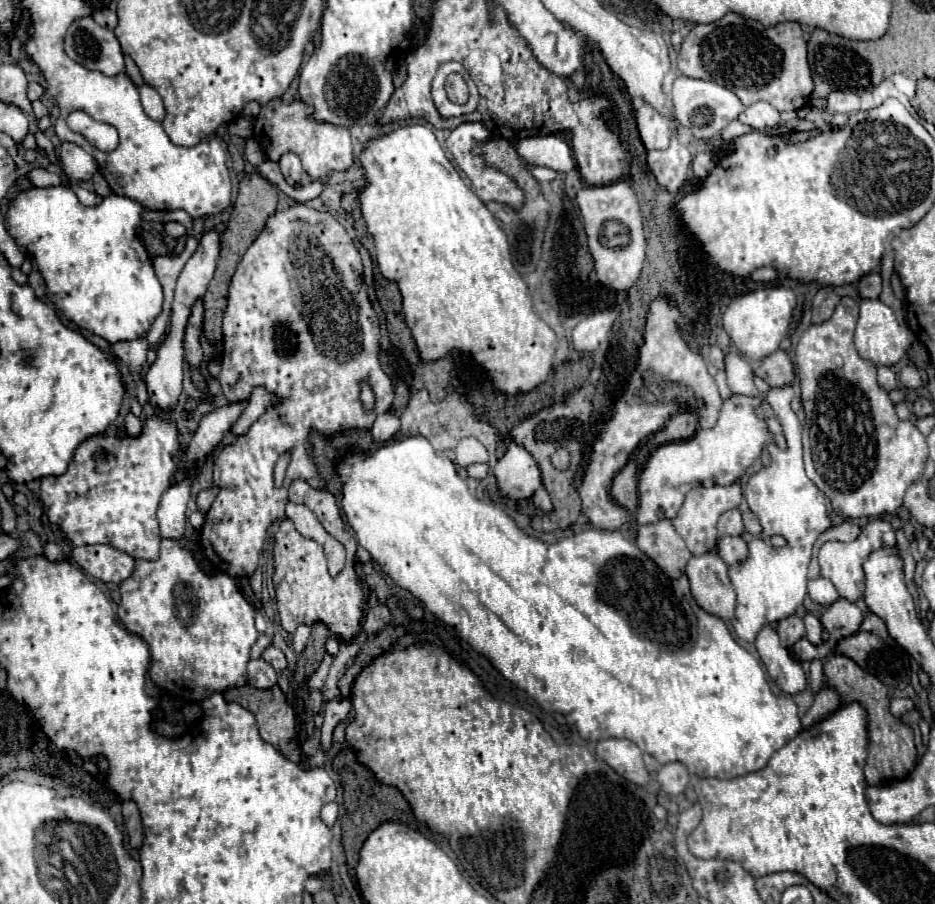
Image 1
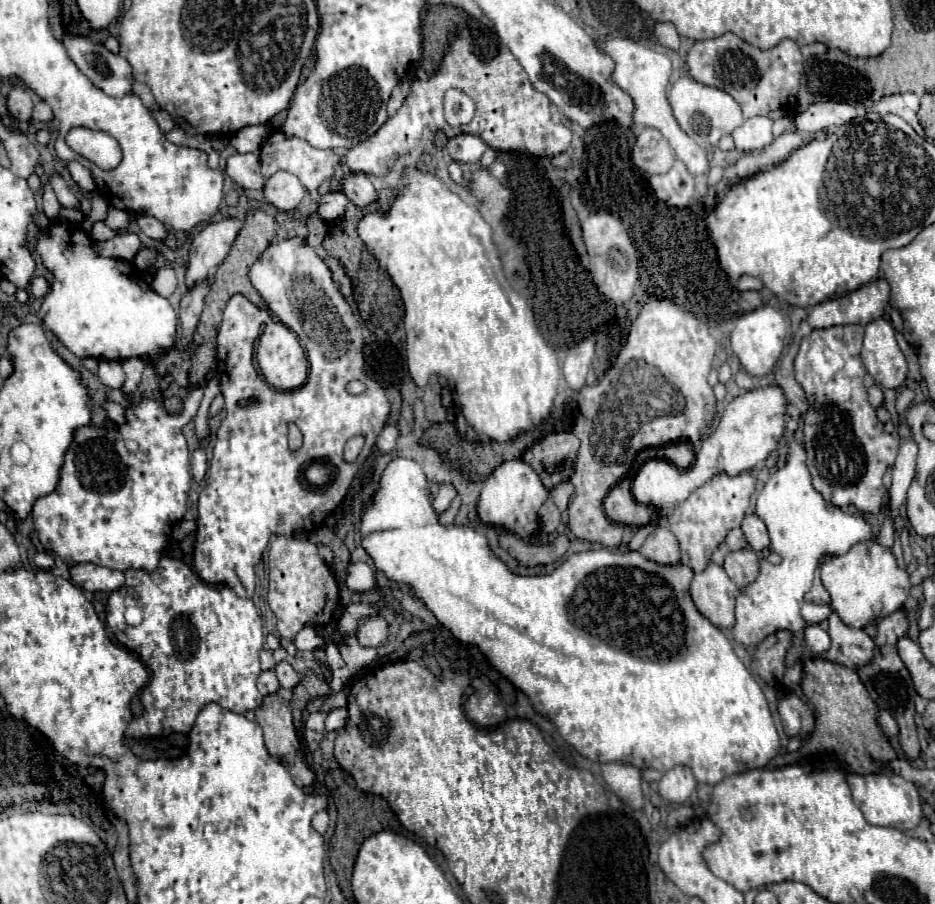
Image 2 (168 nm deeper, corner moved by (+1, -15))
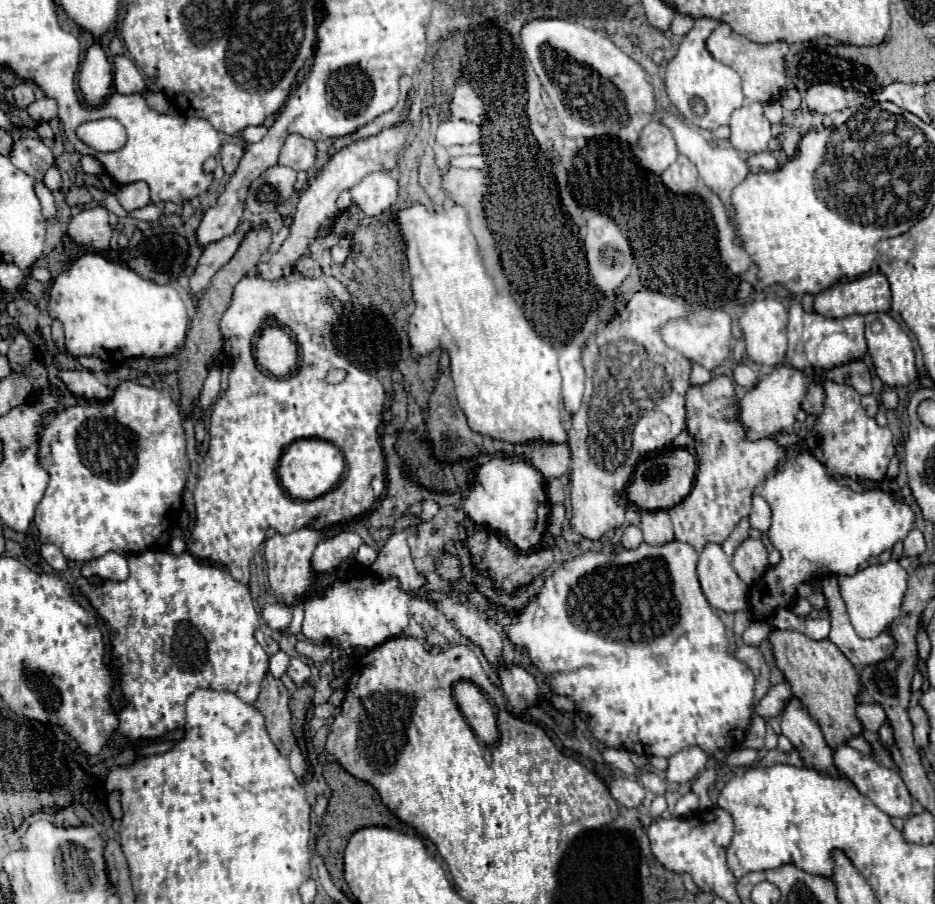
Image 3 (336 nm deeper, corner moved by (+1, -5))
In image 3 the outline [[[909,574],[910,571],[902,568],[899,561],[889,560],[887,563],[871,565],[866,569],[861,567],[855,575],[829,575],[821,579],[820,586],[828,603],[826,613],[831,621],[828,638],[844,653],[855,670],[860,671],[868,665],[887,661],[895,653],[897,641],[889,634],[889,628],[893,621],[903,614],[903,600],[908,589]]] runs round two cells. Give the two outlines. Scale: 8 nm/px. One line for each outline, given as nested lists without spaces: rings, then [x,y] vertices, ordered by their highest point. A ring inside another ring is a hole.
[[[899,561],[861,567],[855,575],[837,576],[843,604],[856,634],[862,638],[876,638],[889,630],[895,619],[903,614],[903,600],[908,589],[910,571],[902,568]]]
[[[829,575],[824,577],[820,581],[821,589],[823,589],[824,596],[827,599],[828,608],[826,610],[827,617],[831,621],[831,628],[828,638],[832,643],[836,644],[838,649],[844,653],[844,656],[854,665],[855,670],[860,671],[868,665],[881,663],[881,661],[887,661],[891,659],[897,648],[897,641],[892,634],[889,634],[889,630],[882,633],[876,638],[862,638],[856,634],[856,630],[852,627],[850,622],[847,607],[843,604],[843,597],[839,591],[839,582],[836,575]]]

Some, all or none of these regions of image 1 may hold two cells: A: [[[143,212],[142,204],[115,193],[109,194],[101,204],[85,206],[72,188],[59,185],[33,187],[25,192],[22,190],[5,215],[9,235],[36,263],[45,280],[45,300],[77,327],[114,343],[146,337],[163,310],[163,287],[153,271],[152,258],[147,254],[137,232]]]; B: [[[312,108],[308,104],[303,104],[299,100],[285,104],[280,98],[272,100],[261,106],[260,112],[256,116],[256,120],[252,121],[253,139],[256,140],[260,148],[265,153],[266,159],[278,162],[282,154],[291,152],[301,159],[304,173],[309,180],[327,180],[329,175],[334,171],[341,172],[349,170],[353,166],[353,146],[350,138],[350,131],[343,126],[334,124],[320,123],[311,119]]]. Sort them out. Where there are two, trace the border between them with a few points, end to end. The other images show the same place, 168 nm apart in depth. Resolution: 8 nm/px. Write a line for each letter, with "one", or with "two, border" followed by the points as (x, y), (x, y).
A: one
B: one

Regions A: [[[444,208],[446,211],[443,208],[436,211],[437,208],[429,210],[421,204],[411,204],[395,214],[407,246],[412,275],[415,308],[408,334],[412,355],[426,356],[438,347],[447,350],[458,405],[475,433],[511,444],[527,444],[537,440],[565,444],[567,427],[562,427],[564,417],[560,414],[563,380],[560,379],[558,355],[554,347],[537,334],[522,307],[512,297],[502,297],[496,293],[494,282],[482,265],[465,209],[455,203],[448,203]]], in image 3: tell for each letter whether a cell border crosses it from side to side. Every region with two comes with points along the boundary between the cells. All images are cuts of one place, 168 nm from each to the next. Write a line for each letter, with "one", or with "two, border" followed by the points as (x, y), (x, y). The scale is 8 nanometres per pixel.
A: one

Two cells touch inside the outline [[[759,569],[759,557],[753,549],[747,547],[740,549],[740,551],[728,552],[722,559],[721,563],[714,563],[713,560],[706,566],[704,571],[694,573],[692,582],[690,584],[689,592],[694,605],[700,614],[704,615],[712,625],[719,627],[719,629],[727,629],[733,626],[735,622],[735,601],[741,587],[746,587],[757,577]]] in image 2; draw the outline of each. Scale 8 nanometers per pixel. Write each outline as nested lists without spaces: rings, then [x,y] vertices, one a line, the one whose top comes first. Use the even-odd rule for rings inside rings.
[[[747,547],[740,551],[728,552],[721,563],[726,574],[738,588],[746,587],[757,577],[759,557],[753,549]]]
[[[712,560],[704,571],[694,573],[689,592],[696,609],[712,625],[719,629],[731,629],[740,588],[730,580],[722,563],[715,564]]]

